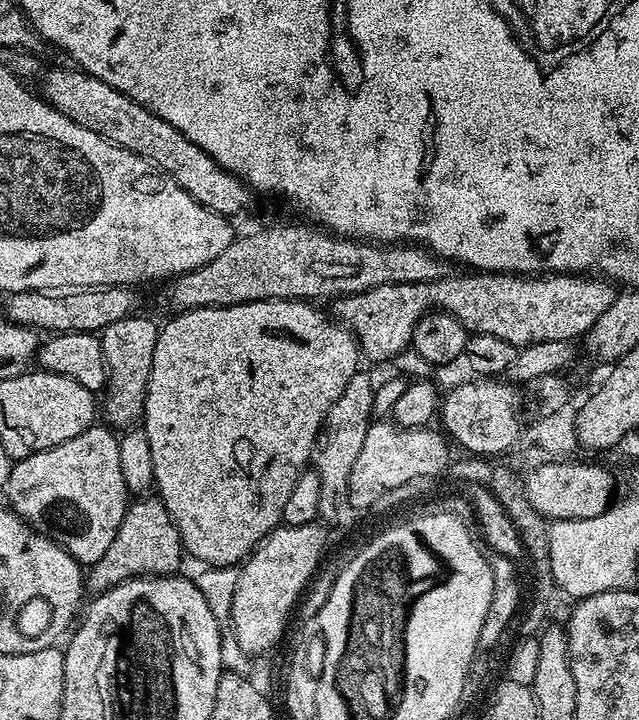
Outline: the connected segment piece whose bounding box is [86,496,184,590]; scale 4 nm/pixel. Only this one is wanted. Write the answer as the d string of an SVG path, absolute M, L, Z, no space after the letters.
M139 497L129 505L118 526L118 534L114 534L114 542L110 542L106 554L87 569L86 584L89 589L103 590L141 576L171 576L181 571L184 551L178 526L174 526L174 518L170 518L159 497L150 497Z

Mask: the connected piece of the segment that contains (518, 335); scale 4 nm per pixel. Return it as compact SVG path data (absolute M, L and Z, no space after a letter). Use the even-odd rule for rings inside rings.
M476 270L468 275L472 276L449 274L431 280L428 284L383 284L365 292L341 296L335 301L334 316L345 328L351 330L365 361L388 360L411 345L414 326L418 326L423 316L433 310L449 312L462 322L462 326L468 329L469 333L494 334L494 338L503 338L505 342L515 344L517 349L522 349L534 342L579 341L590 326L598 322L602 314L606 314L606 310L616 301L618 295L617 289L607 279L596 274L532 275Z

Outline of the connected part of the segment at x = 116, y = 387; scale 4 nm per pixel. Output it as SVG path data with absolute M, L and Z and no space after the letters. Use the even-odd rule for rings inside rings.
M133 314L118 322L110 322L110 326L99 333L102 354L108 367L108 382L102 393L102 416L116 430L135 425L144 414L144 399L154 362L158 324L140 315Z

